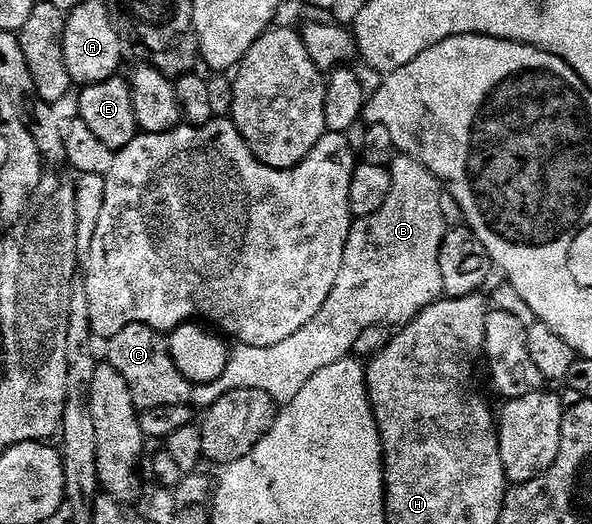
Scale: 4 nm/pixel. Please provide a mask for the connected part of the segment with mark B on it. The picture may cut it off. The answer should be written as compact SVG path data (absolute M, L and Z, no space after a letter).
M405 155L395 156L388 167L392 179L392 191L388 191L388 200L376 215L359 217L351 224L348 243L344 247L344 263L340 263L340 275L336 275L336 287L332 287L332 295L324 299L324 307L316 311L316 315L307 325L300 327L296 335L288 335L284 343L276 343L272 347L248 347L235 344L230 349L230 358L224 367L224 375L206 385L194 385L190 390L190 401L199 410L210 409L224 395L232 391L264 391L272 400L285 403L300 395L300 387L308 383L308 379L322 373L324 367L332 367L340 359L351 356L354 344L360 331L373 325L389 325L401 327L407 325L424 307L439 300L443 296L440 279L440 247L446 238L448 226L444 223L444 215L440 212L440 199L444 192L437 177L428 171L416 159Z

